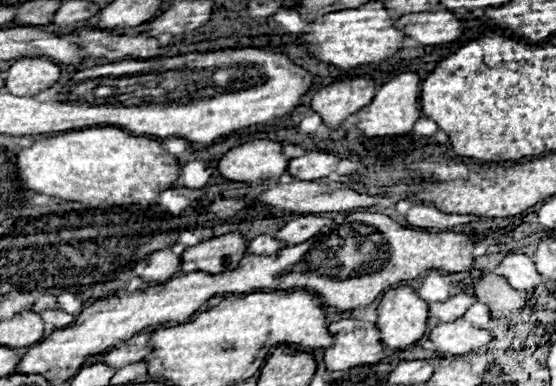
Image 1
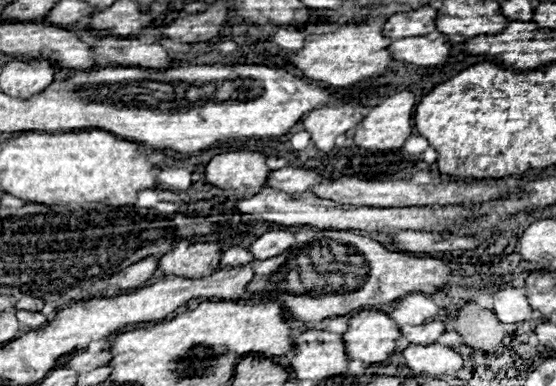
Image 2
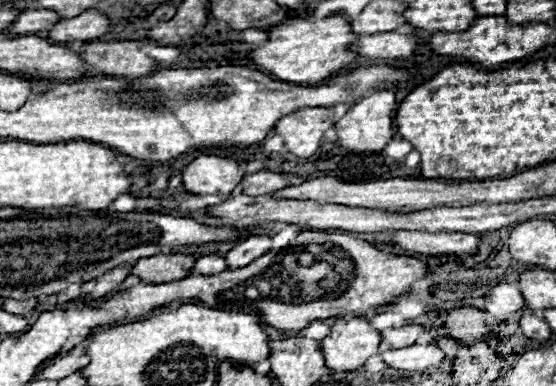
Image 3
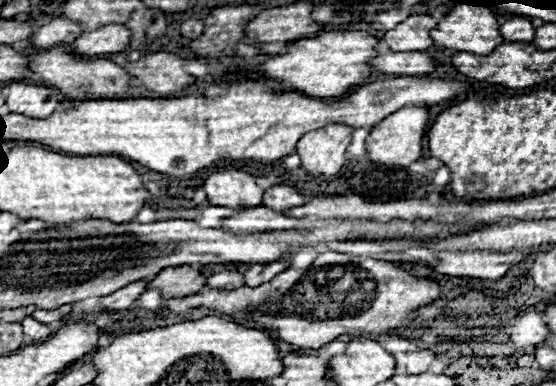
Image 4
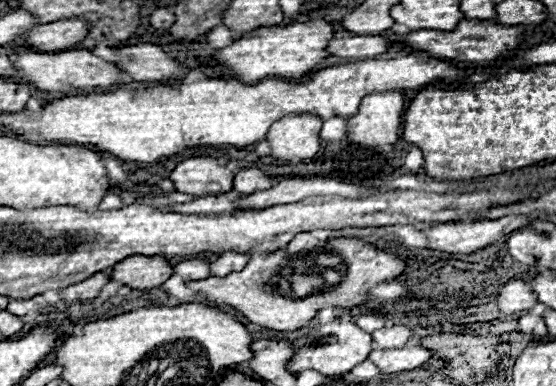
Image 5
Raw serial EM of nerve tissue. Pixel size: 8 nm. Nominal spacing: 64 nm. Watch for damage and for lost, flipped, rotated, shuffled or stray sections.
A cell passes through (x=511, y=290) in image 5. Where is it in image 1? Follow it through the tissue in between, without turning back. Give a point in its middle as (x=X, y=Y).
(x=520, y=271)

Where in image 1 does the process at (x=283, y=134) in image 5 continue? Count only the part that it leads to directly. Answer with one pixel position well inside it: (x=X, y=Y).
(x=332, y=105)

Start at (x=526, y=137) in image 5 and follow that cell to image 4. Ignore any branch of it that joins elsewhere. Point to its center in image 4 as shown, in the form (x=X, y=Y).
(x=499, y=145)

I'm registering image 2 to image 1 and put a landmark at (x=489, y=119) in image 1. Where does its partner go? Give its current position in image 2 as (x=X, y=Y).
(x=476, y=136)

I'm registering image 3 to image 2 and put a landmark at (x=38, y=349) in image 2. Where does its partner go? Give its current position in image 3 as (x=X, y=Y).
(x=23, y=353)

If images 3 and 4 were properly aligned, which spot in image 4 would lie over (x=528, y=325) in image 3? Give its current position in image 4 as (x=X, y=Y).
(x=545, y=359)

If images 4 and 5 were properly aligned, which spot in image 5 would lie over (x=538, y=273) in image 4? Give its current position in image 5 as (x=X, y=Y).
(x=514, y=247)

